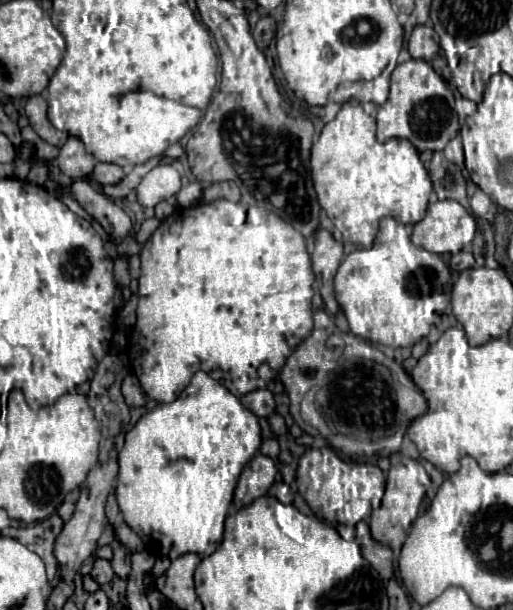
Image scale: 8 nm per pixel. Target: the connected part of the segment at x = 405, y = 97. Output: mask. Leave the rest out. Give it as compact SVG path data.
M408 59L392 71L390 97L378 109L378 141L392 137L408 139L418 151L440 151L450 139L458 135L458 115L454 111L454 95L446 81L424 59Z

